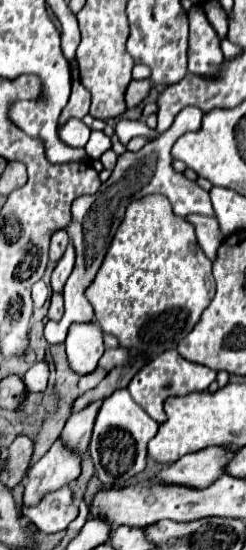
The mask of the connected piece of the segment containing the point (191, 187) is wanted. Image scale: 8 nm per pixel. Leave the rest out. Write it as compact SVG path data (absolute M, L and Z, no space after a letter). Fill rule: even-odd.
M185 107L177 117L175 123L169 131L165 131L163 135L159 135L155 141L147 143L143 149L139 149L137 153L127 151L119 157L111 177L99 187L99 191L95 195L85 195L79 197L77 201L73 201L73 217L71 223L67 227L67 233L75 245L75 269L69 275L65 289L63 289L63 297L65 297L65 315L61 317L61 321L53 323L49 321L44 327L44 336L49 345L57 345L63 343L67 337L67 331L73 323L89 323L95 321L93 315L93 307L89 305L87 297L85 297L85 289L91 285L93 277L97 275L103 257L111 245L111 239L117 231L117 227L123 221L125 209L129 203L139 201L141 197L159 193L165 195L171 201L173 213L179 217L187 217L191 213L201 213L201 215L213 215L213 207L211 207L211 199L209 193L205 189L201 189L195 181L187 181L183 173L177 173L173 169L173 155L171 155L171 147L175 141L171 141L171 135L179 137L181 133L193 131L201 127L201 111L197 107Z

